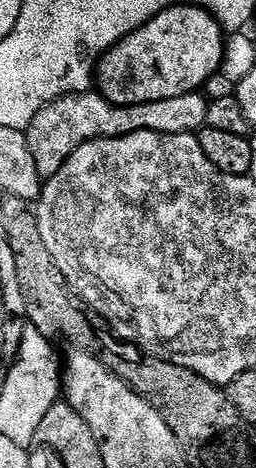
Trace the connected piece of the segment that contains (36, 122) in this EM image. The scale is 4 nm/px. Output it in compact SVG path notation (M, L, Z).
M97 91L69 93L66 97L61 97L57 101L52 101L47 107L43 107L39 111L39 115L35 115L35 119L31 119L27 136L31 155L35 155L35 167L39 167L39 175L42 179L54 177L63 167L63 163L67 163L67 159L71 155L75 155L75 151L79 151L79 147L83 143L98 141L100 137L122 137L123 135L138 133L144 129L163 135L196 134L206 127L205 120L209 110L210 98L204 97L203 94L204 92L198 91L187 95L175 95L175 99L159 99L142 105L112 105L107 98L101 96L100 92Z

